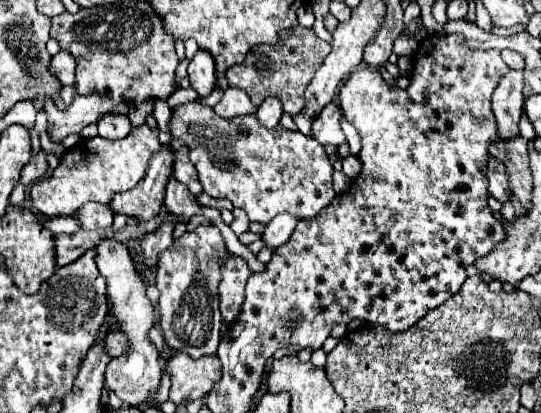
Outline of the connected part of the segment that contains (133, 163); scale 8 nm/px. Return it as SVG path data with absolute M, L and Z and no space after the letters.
M147 125L131 127L131 133L125 139L109 141L101 139L99 151L89 151L83 143L67 149L59 161L59 165L53 169L49 177L39 179L31 189L33 207L47 215L75 215L79 205L87 201L97 201L107 205L115 193L123 193L133 189L139 179L143 179L147 171L147 161L153 153L161 151L163 145L159 141L159 127L151 129Z

